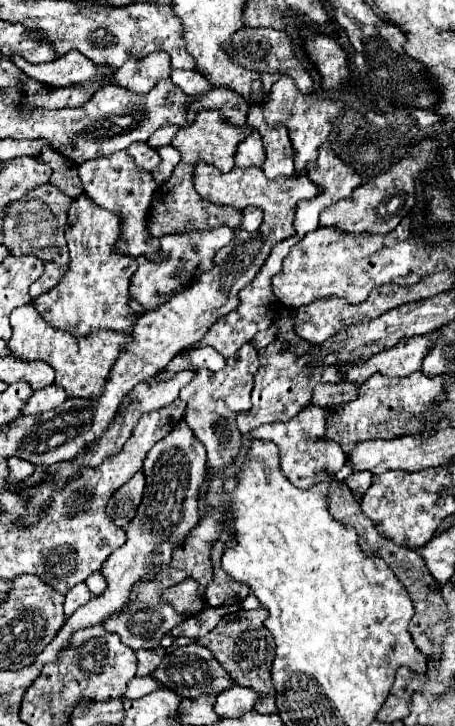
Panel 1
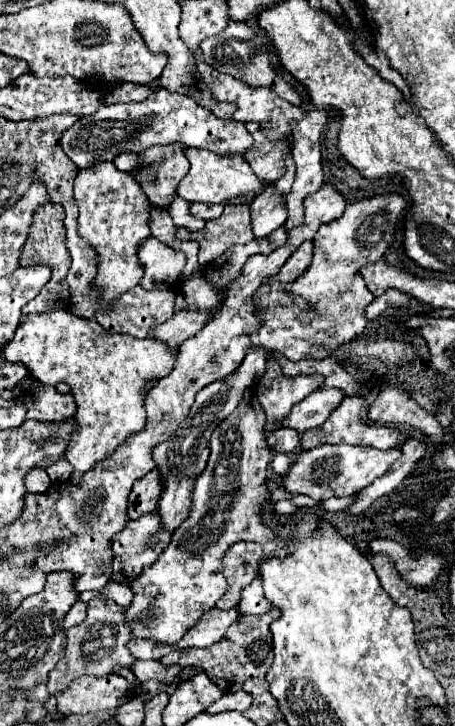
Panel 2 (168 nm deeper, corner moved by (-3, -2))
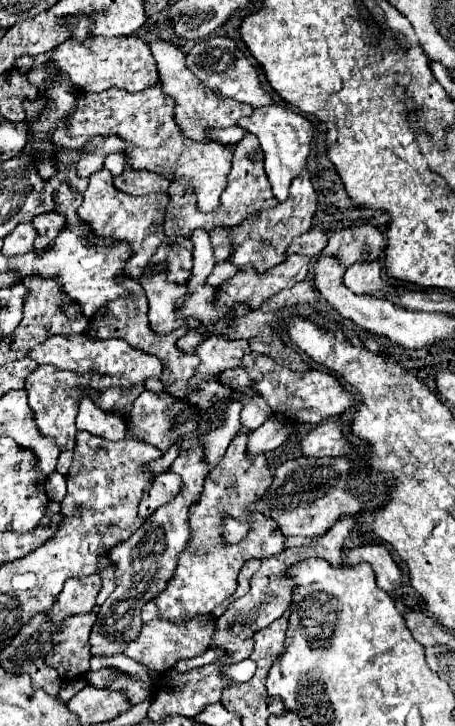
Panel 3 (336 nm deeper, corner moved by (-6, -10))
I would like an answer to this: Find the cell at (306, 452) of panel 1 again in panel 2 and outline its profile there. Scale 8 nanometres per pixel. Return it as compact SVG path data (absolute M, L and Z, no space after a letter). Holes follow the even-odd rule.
M277 429L267 435L267 445L275 453L293 453L299 447L299 433L291 429Z

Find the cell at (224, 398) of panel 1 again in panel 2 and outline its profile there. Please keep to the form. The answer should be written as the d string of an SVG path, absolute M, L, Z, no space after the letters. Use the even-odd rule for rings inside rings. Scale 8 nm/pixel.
M253 391L243 393L243 403L219 423L209 441L209 463L199 475L193 489L193 509L171 543L151 567L145 567L131 583L135 593L123 615L135 639L155 639L157 643L175 645L227 591L227 581L221 573L221 557L225 549L237 541L267 543L273 531L261 521L261 505L269 491L263 485L267 479L267 463L271 449L263 435L265 413Z

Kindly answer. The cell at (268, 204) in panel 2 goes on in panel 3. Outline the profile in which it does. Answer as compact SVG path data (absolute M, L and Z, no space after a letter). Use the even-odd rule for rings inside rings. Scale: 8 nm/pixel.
M266 105L266 107L254 109L250 117L242 117L238 125L258 137L260 147L266 153L264 165L266 165L266 175L272 185L272 191L278 201L286 201L292 179L296 179L300 171L306 167L306 157L310 151L310 141L312 141L312 131L314 131L312 123L304 115L290 111L282 105Z

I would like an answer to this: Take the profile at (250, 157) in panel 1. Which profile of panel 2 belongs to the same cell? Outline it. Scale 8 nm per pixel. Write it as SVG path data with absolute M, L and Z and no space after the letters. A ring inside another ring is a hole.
M163 87L153 91L145 101L139 103L113 103L103 105L95 115L83 115L71 129L61 135L61 147L67 157L79 167L87 169L101 161L113 161L123 151L143 153L153 145L167 145L181 141L187 147L209 149L219 155L245 155L253 147L253 139L245 129L243 121L219 119L213 111L207 111L191 95L171 93Z

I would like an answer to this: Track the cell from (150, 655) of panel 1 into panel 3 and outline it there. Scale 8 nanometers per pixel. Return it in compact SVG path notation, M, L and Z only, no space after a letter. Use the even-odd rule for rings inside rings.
M198 615L198 617L190 619L190 623L182 623L182 625L170 623L166 619L152 619L152 621L144 623L142 633L138 635L136 641L132 641L126 647L124 655L142 663L144 667L150 667L150 671L168 671L180 659L190 659L190 657L202 655L208 649L208 643L212 639L212 631L214 631L214 617L212 615Z

